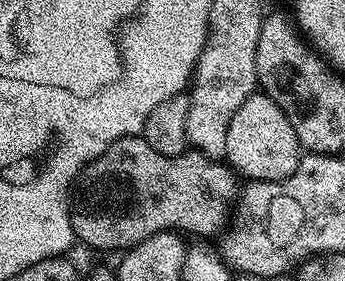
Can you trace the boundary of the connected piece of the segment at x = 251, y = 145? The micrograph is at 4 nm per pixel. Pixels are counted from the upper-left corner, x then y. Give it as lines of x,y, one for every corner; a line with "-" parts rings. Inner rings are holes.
254,91
231,119
231,127
227,127
227,151
224,160
230,169
250,182
282,181
297,169
303,150
295,135
295,127
291,127
291,119
266,93

